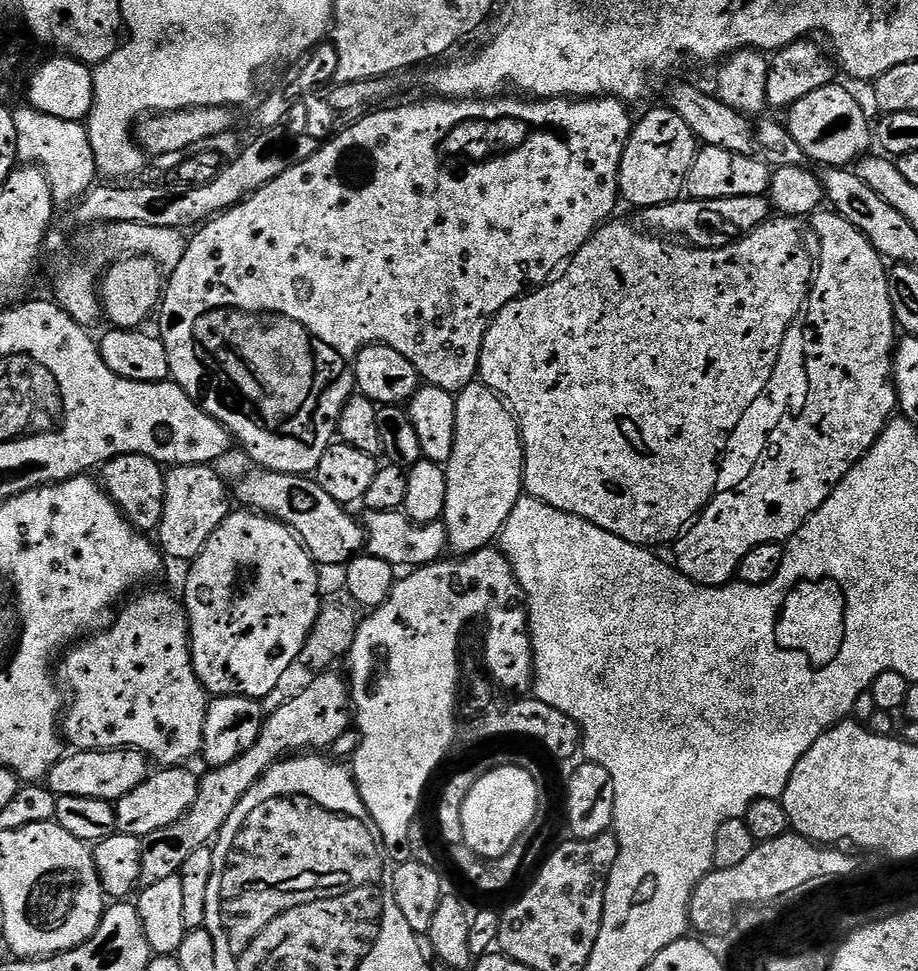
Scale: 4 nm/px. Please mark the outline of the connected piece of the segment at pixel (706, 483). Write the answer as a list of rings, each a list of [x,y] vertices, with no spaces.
[[[777,215],[775,218],[769,218],[765,224],[758,226],[750,235],[743,237],[739,242],[727,244],[724,248],[694,248],[685,246],[680,242],[665,242],[661,237],[649,234],[639,227],[636,227],[636,229],[631,228],[628,224],[612,223],[605,222],[601,224],[594,235],[572,255],[571,260],[568,261],[566,267],[559,275],[549,279],[543,286],[537,287],[531,294],[525,294],[516,300],[510,301],[496,315],[484,335],[478,376],[484,385],[496,392],[507,403],[512,411],[512,415],[515,417],[516,424],[520,430],[521,442],[524,445],[523,491],[527,495],[532,496],[535,500],[546,502],[546,506],[554,506],[566,514],[582,518],[610,534],[618,534],[618,538],[626,538],[626,542],[634,542],[635,544],[643,544],[645,546],[657,546],[656,544],[668,543],[668,545],[671,545],[695,521],[696,517],[703,512],[705,506],[716,495],[716,483],[718,482],[716,477],[716,452],[720,448],[720,440],[724,440],[724,432],[728,432],[728,428],[732,428],[732,424],[736,424],[736,416],[738,416],[738,412],[744,409],[743,404],[750,398],[750,394],[754,394],[754,390],[758,390],[760,382],[770,378],[773,371],[770,356],[775,355],[777,345],[781,344],[780,335],[784,333],[784,324],[786,323],[790,328],[793,327],[797,323],[796,315],[799,312],[801,315],[805,311],[808,302],[808,290],[812,286],[812,277],[814,275],[814,256],[813,253],[812,256],[808,253],[808,248],[804,245],[804,236],[800,233],[801,221],[786,215]]]

